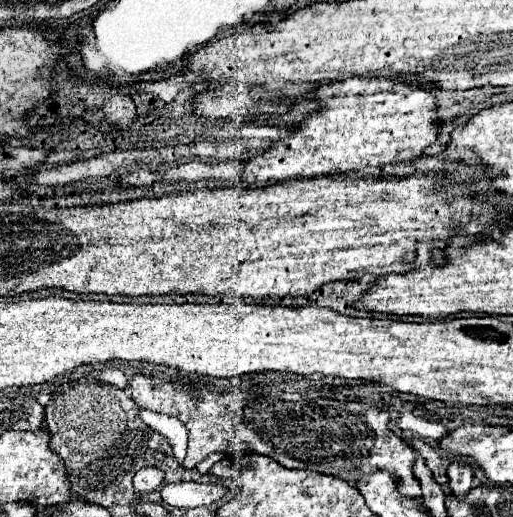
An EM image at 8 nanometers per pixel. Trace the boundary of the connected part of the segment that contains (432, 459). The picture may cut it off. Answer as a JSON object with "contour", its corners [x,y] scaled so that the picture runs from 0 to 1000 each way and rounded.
{"contour":[[[805,853],[801,861],[805,861],[805,868],[813,868],[813,872],[828,884],[828,896],[832,896],[832,903],[840,907],[848,930],[852,930],[864,946],[871,946],[871,934],[875,934],[875,930],[871,930],[871,907],[867,907],[864,880],[860,880],[852,868],[844,868],[840,861],[821,857],[821,853]]]}

